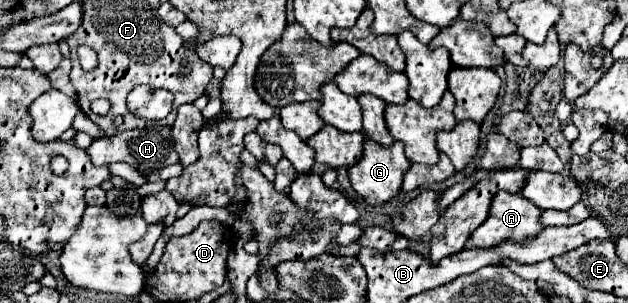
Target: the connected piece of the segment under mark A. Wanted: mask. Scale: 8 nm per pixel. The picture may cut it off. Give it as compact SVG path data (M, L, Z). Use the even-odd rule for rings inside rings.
M498 192L492 200L490 214L488 214L486 222L482 222L472 232L472 244L476 248L494 248L506 240L512 240L516 244L524 244L528 238L536 238L540 234L540 230L544 228L540 222L540 214L542 214L542 210L538 206L534 206L530 200L526 200L522 196L508 194L508 192Z

